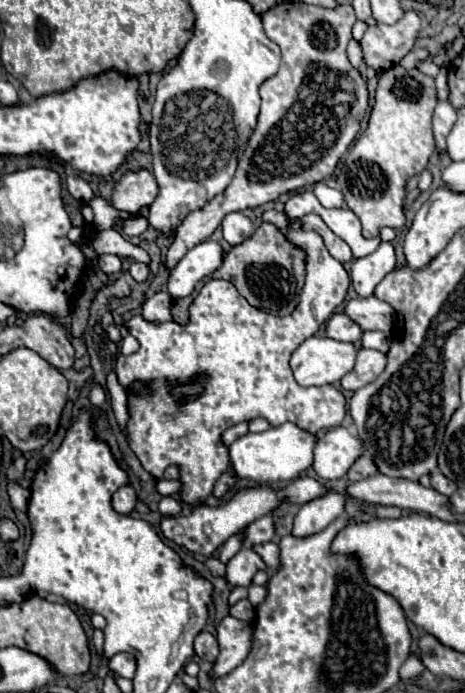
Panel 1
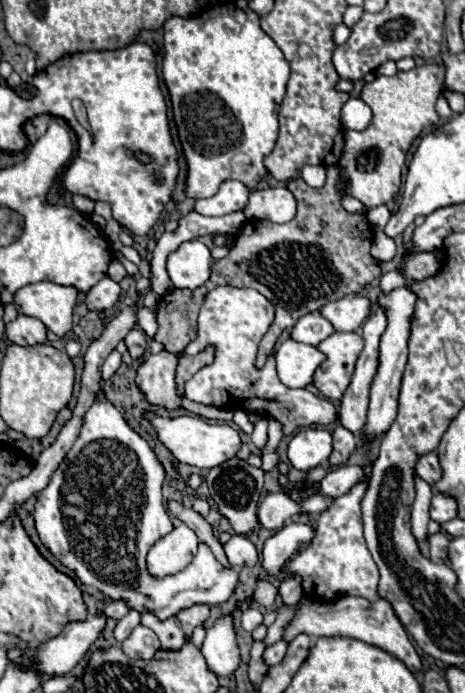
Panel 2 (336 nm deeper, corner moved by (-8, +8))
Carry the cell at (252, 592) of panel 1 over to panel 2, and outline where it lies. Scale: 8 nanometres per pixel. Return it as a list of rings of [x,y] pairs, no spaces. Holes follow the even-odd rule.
[[[260,580],[256,590],[254,590],[254,600],[264,606],[264,608],[270,608],[274,604],[274,598],[276,598],[278,590],[268,582],[268,580]]]

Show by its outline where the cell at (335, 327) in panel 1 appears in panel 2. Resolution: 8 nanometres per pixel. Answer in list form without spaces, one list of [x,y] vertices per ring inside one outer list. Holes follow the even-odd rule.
[[[310,312],[302,316],[290,330],[292,340],[302,342],[302,344],[312,344],[312,346],[316,346],[318,340],[324,340],[330,334],[334,334],[332,324],[326,318],[318,316],[318,312]]]

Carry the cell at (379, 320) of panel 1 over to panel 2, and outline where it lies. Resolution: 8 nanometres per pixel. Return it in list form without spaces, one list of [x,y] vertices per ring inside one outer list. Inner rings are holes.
[[[358,294],[346,296],[324,304],[320,314],[334,326],[336,332],[356,332],[370,314],[370,300]]]

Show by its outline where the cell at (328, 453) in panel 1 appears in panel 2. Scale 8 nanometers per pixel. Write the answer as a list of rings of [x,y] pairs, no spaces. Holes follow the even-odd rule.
[[[306,428],[292,434],[288,444],[288,462],[302,472],[326,462],[332,452],[332,434],[324,428]]]

